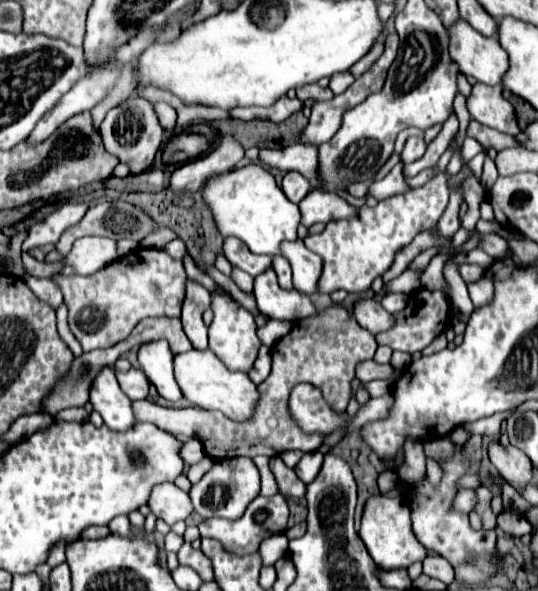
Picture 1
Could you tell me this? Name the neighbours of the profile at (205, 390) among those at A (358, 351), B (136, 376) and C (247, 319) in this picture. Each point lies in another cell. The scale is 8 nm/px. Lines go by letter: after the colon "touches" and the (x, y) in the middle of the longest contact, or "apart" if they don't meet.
A: touches (236, 419)
B: apart
C: touches (224, 364)

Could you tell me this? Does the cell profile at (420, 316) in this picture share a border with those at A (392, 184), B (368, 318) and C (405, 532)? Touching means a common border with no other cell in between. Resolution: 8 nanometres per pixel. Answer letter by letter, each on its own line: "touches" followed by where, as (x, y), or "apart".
A: apart
B: touches (387, 328)
C: apart

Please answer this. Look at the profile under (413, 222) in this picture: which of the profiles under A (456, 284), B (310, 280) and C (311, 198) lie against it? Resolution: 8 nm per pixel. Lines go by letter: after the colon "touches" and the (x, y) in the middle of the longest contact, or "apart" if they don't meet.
A: apart
B: touches (321, 262)
C: touches (345, 217)

